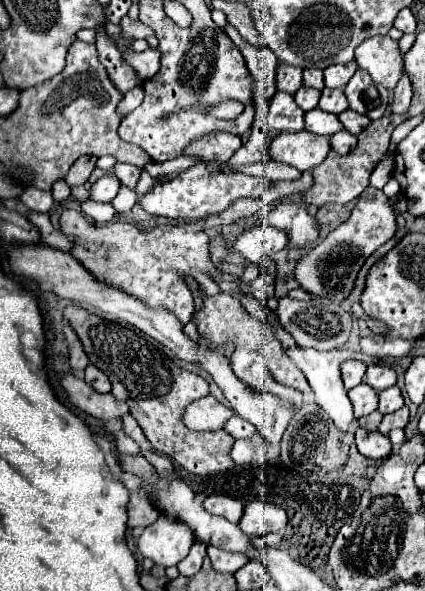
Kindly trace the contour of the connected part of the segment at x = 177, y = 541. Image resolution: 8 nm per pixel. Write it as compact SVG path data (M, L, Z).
M159 516L157 522L145 528L139 536L139 552L155 564L167 568L177 566L193 546L193 532L175 518Z

